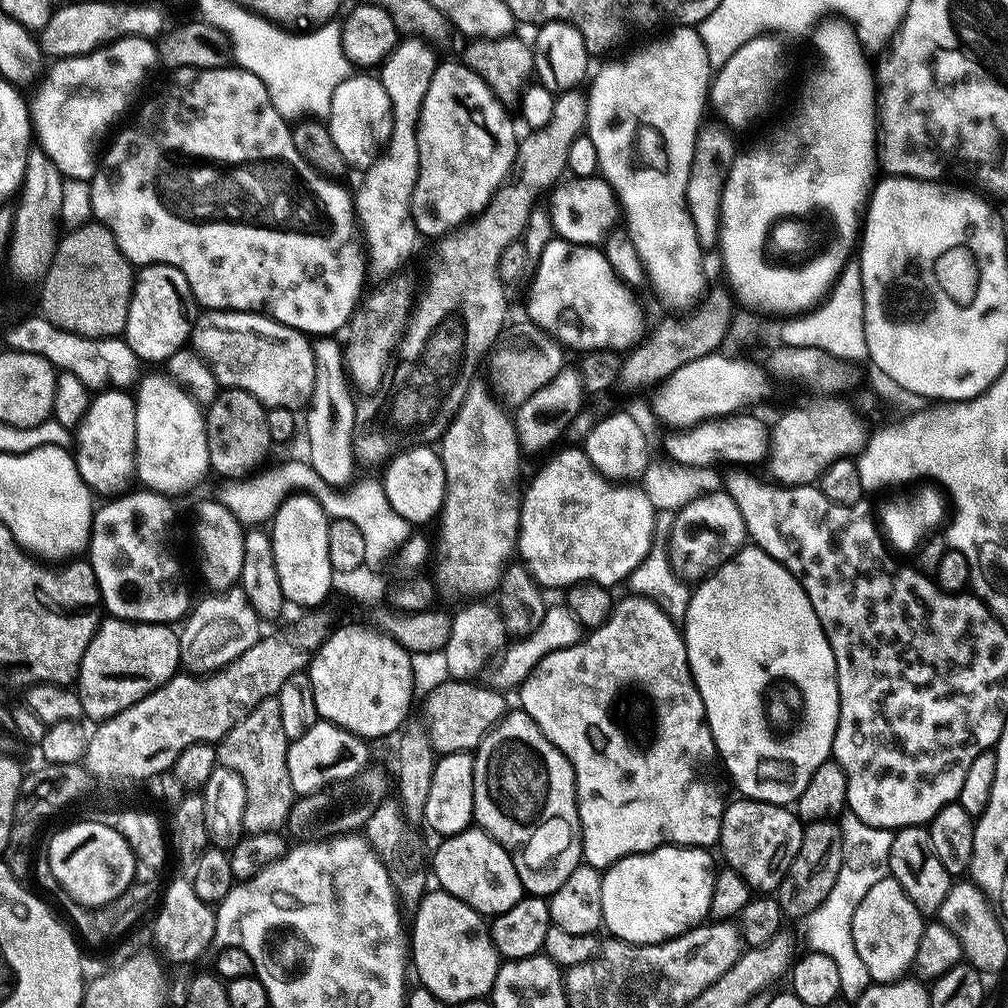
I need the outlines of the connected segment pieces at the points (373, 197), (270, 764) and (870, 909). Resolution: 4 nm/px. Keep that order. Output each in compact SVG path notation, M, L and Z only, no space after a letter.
M408 38L392 49L388 59L378 68L378 79L386 90L386 98L392 103L392 126L388 129L388 138L382 151L375 162L363 173L364 181L360 189L354 192L354 220L358 225L358 232L364 235L364 244L368 247L368 264L366 260L366 272L378 279L384 280L391 272L399 273L399 268L412 256L416 248L418 233L416 224L412 221L412 195L418 178L418 138L416 127L420 121L422 102L426 98L426 90L430 90L430 78L434 74L438 58L423 48L423 43Z
M273 698L263 700L215 745L219 767L234 770L234 774L238 774L238 778L242 780L242 786L245 787L245 833L280 832L283 824L289 823L290 813L294 808L290 770L286 766L289 743L286 730L282 730L280 701Z
M887 878L875 882L868 889L865 898L854 912L852 933L854 934L854 950L858 950L858 958L866 962L866 970L873 981L886 984L898 980L907 967L916 959L916 951L926 927L925 917L916 909L914 902L902 890L897 880Z

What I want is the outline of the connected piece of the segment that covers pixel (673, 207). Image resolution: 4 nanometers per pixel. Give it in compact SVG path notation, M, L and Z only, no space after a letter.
M676 26L669 32L672 32L669 36L650 41L633 56L606 65L596 77L591 77L592 89L587 89L586 92L586 134L597 150L599 175L612 189L622 216L624 212L632 248L636 251L657 298L668 308L695 309L706 296L705 249L700 243L686 202L686 182L690 178L696 136L705 119L704 104L706 108L710 100L714 69L708 57L705 40L695 27Z

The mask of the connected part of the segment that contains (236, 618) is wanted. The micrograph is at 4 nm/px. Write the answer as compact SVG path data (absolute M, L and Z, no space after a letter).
M233 586L226 592L209 597L187 613L179 629L180 662L183 671L188 674L215 674L227 668L239 656L246 654L246 650L250 650L250 646L254 646L262 635L262 622L250 606L243 588Z

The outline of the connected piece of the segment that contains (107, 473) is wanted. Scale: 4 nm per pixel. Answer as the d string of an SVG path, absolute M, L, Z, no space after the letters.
M104 390L93 395L86 418L74 432L74 455L80 477L100 498L125 495L136 474L136 402L127 391Z

